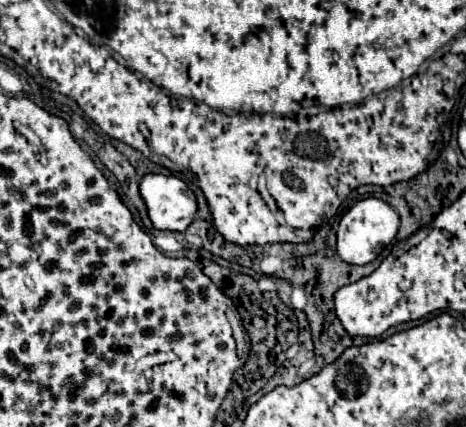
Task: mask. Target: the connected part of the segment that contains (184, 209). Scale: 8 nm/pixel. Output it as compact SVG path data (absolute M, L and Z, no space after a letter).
M148 174L140 180L140 194L158 230L186 232L198 212L194 192L176 176Z

